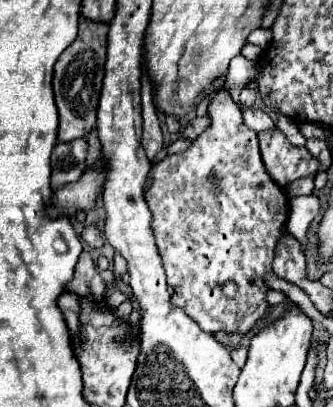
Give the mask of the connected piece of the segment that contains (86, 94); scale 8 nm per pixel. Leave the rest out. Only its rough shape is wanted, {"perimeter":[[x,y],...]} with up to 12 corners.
{"perimeter":[[81,17],[53,73],[59,141],[95,127],[107,23]]}

